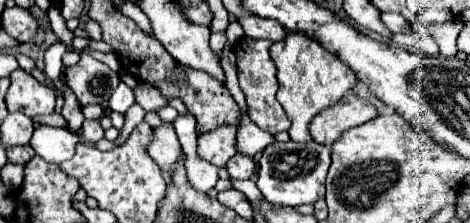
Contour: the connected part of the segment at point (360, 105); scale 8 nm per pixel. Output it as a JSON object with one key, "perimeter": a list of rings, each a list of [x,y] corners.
{"perimeter":[[[349,92],[335,106],[329,106],[311,120],[309,134],[317,144],[333,144],[345,130],[361,126],[375,116],[377,112],[371,104],[359,100],[353,92]]]}

